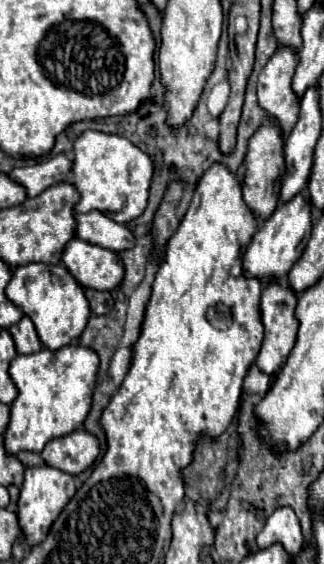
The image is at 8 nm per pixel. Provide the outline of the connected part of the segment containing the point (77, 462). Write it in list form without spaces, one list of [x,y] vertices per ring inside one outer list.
[[[75,430],[67,436],[53,438],[41,452],[41,458],[47,466],[59,468],[71,476],[77,476],[87,470],[97,456],[99,442],[87,430]]]

